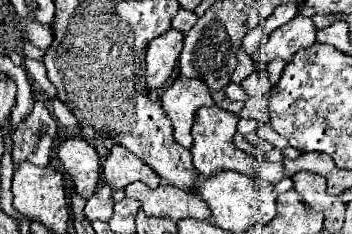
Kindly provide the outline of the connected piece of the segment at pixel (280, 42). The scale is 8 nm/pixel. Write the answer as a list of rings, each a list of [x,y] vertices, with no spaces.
[[[295,16],[289,24],[277,28],[267,44],[263,44],[263,64],[267,66],[271,60],[281,58],[283,62],[291,62],[297,50],[309,48],[315,44],[315,26],[311,18],[305,16]]]

